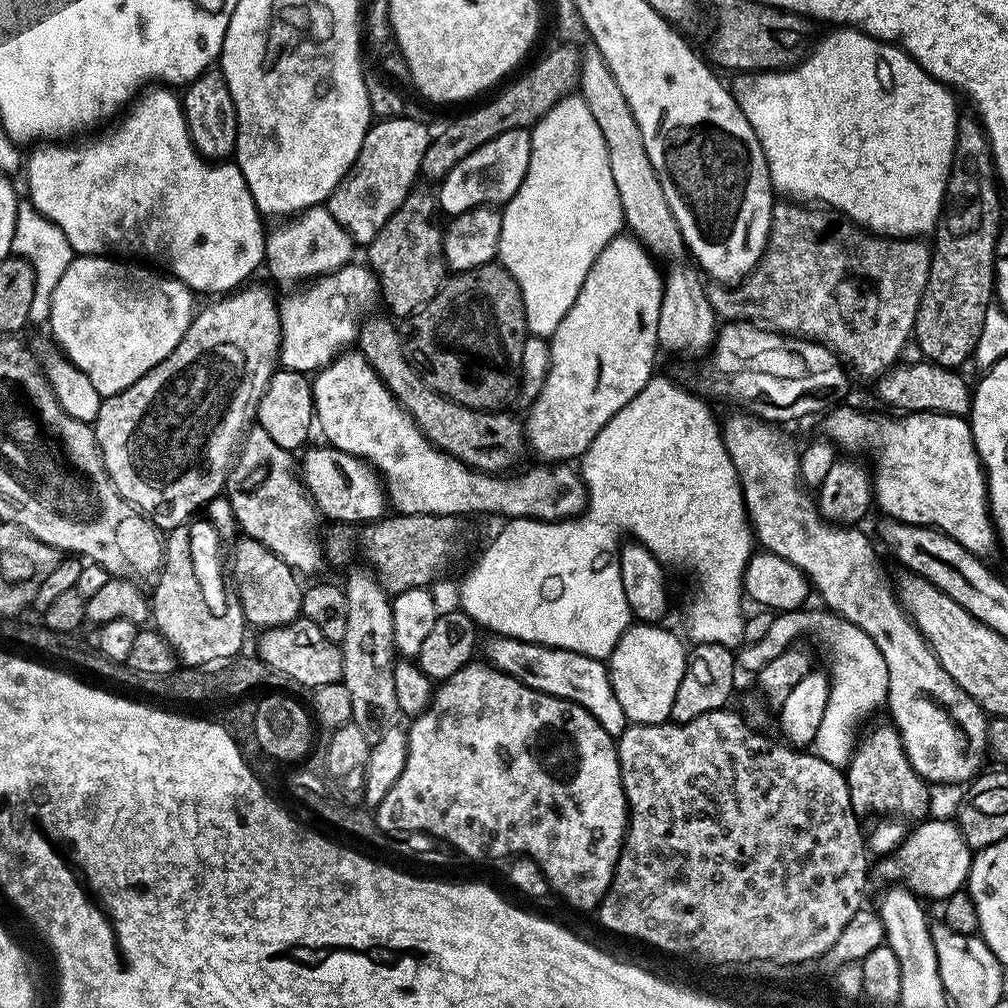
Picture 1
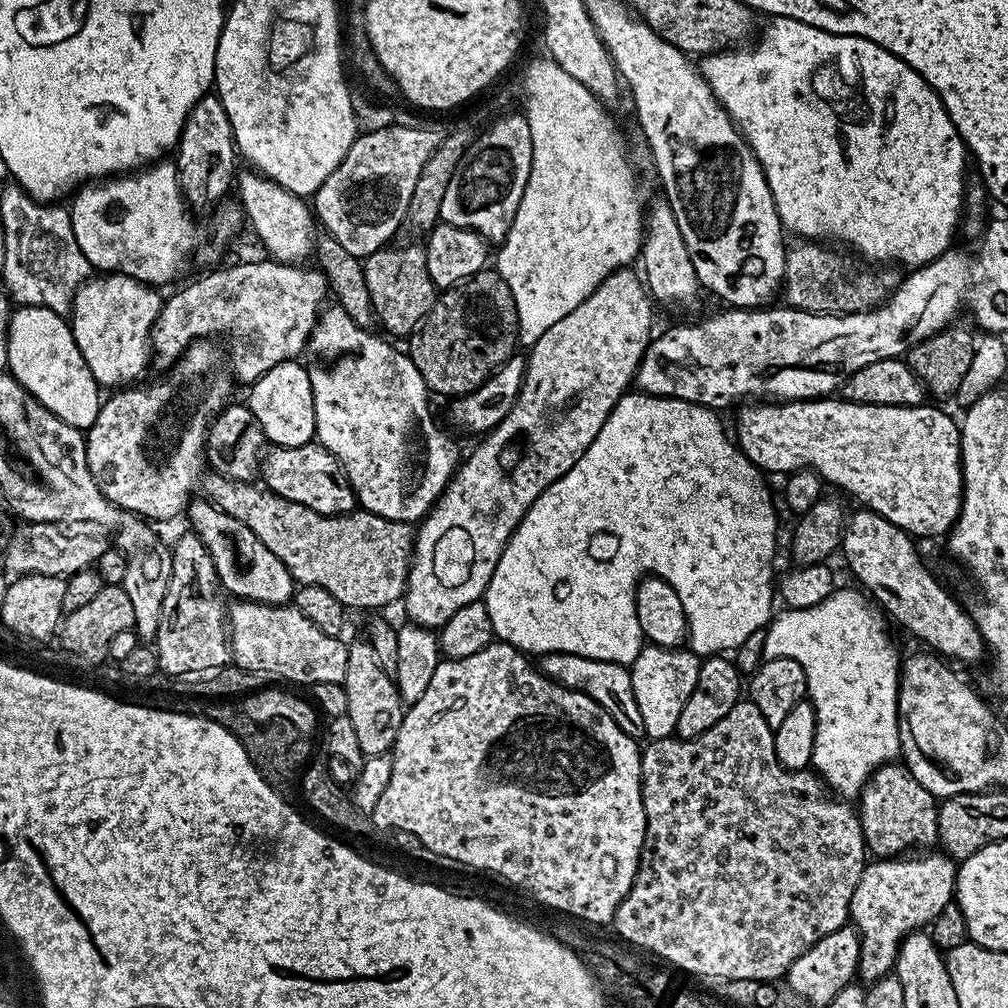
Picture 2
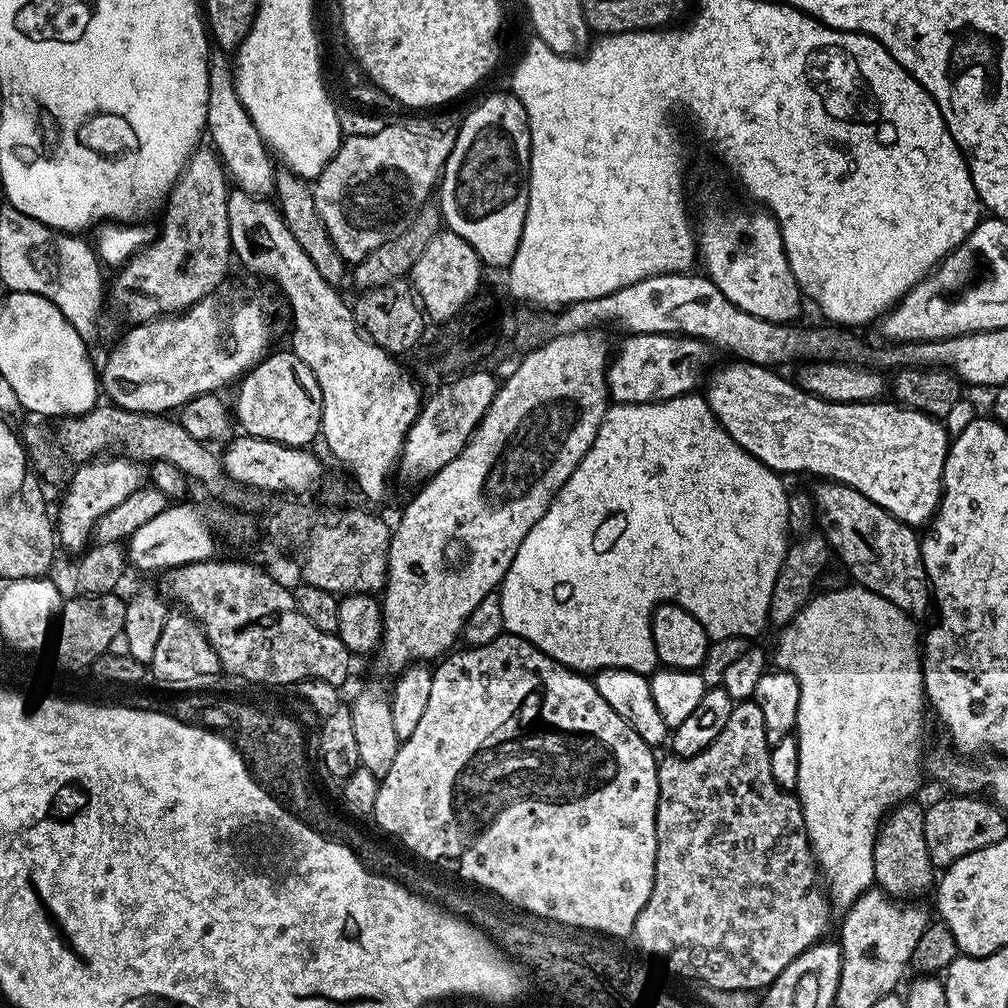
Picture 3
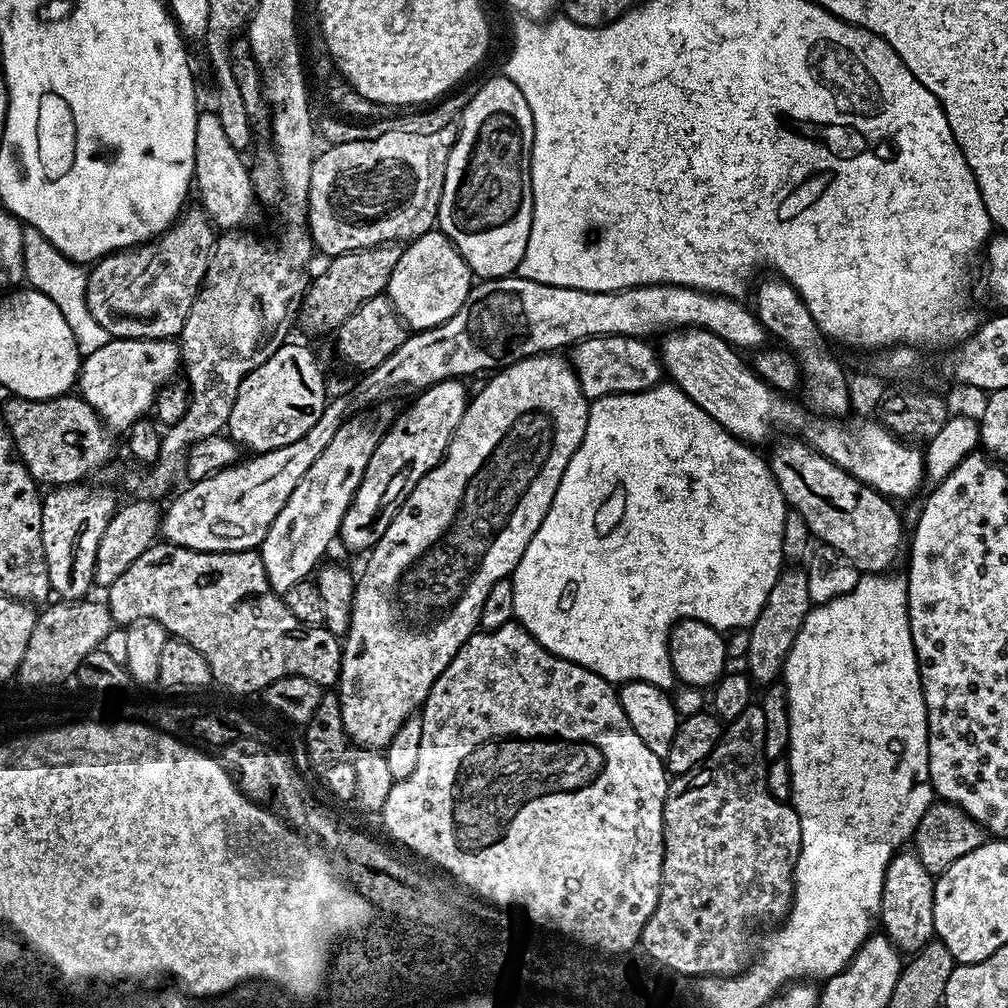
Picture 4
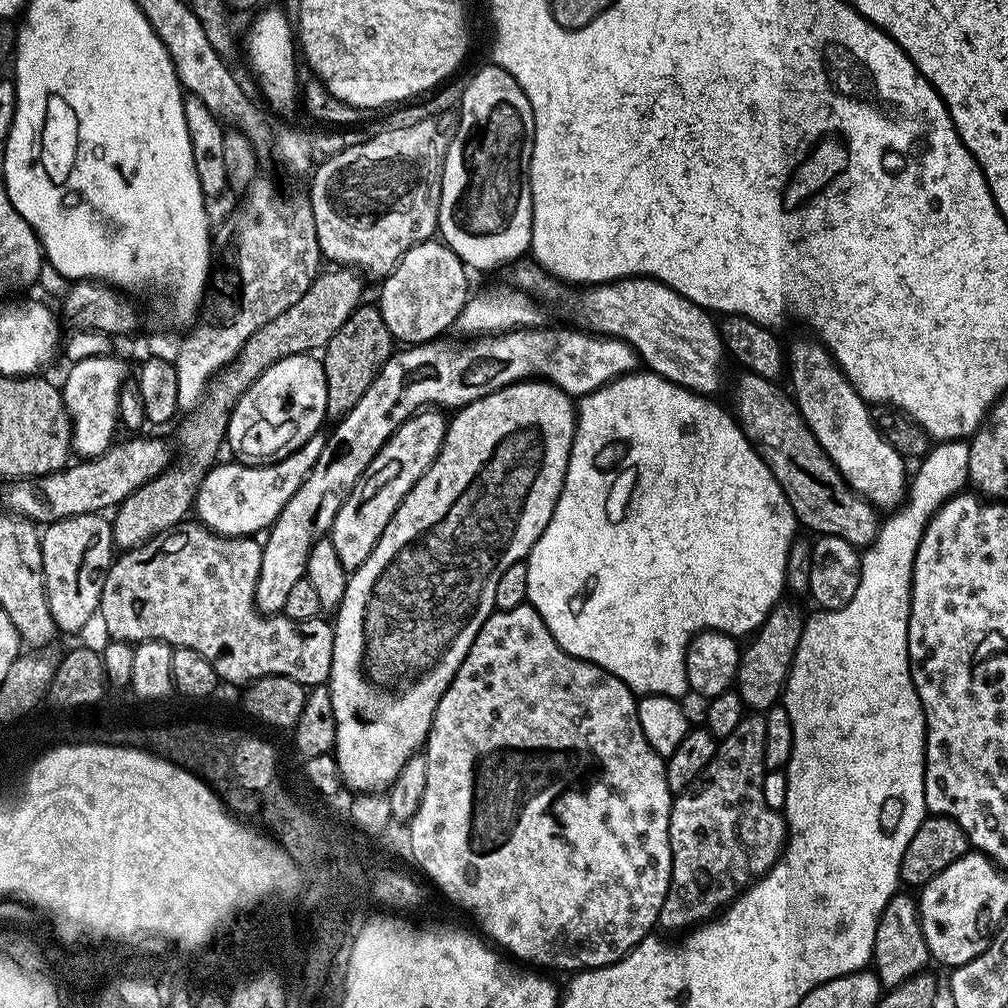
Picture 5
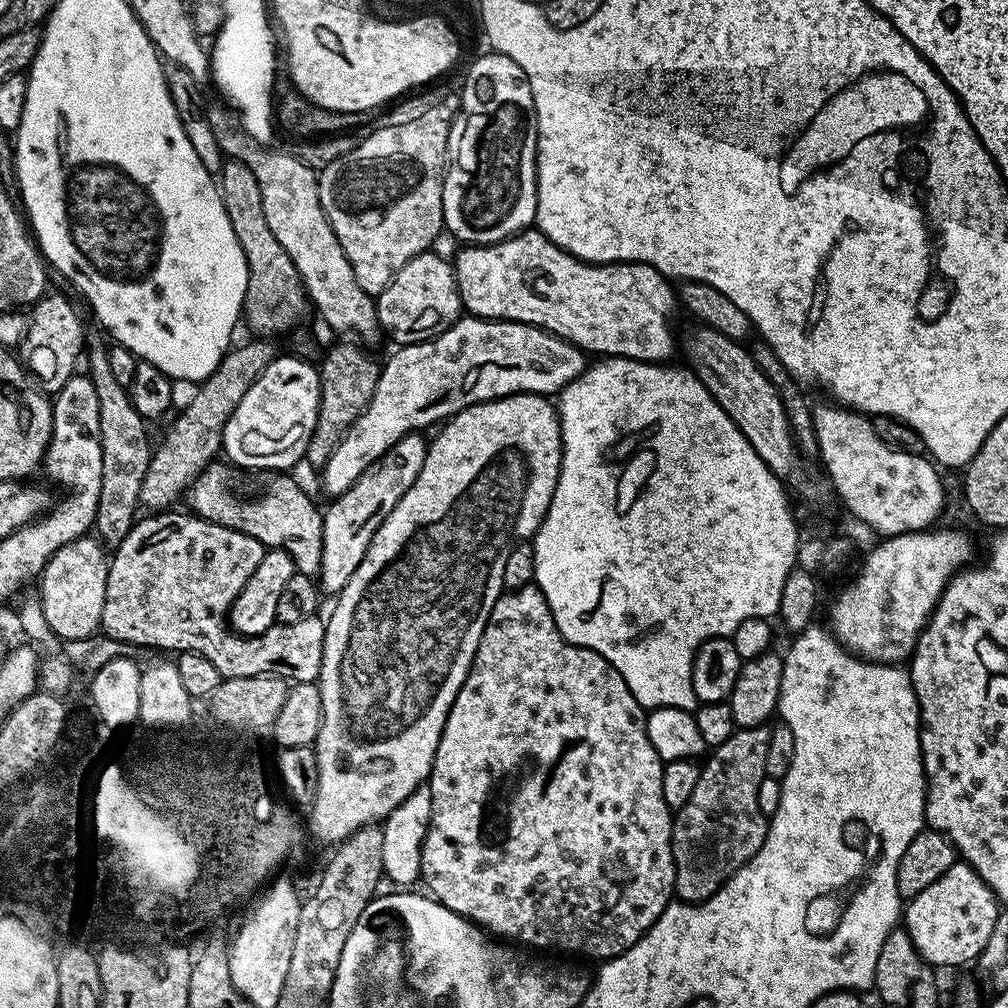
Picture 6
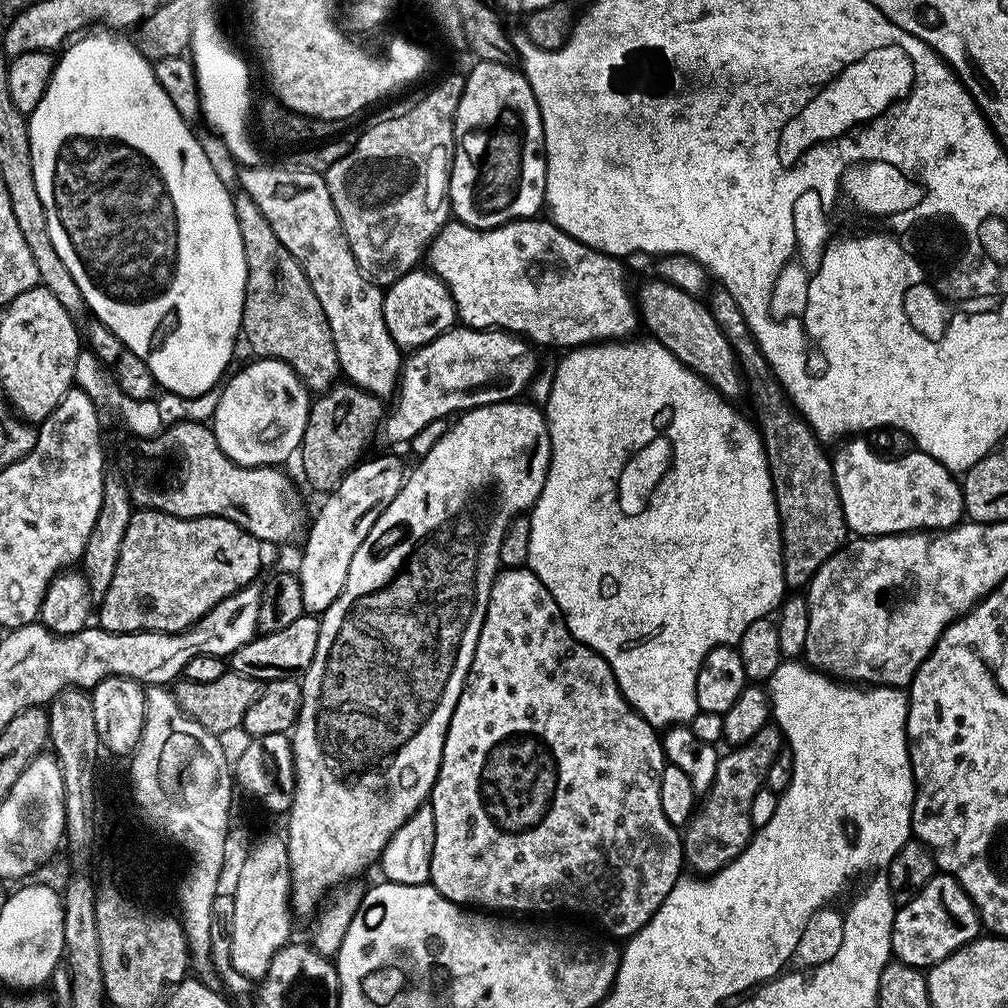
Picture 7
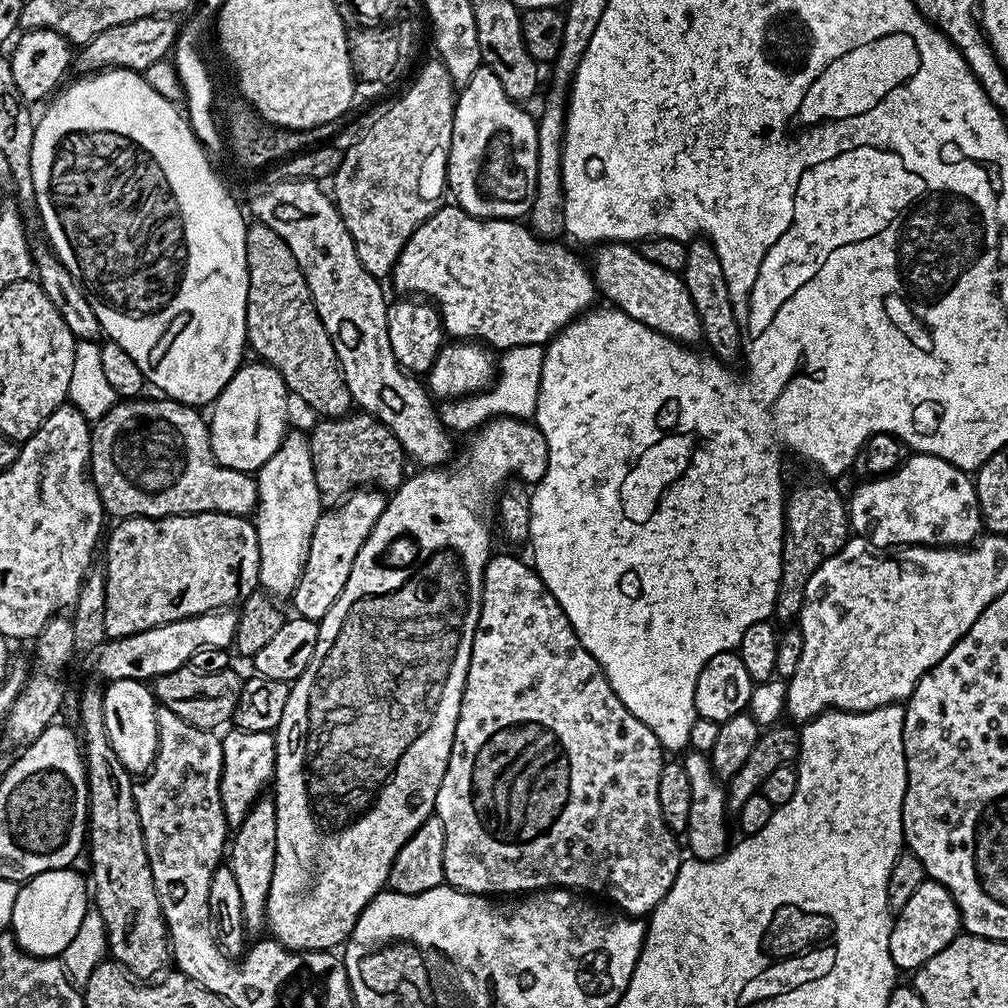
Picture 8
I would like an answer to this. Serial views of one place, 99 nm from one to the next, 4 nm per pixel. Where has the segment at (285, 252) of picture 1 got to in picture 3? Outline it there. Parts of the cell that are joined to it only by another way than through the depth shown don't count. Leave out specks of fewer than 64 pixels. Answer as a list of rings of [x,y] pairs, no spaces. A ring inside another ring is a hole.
[[[213,47],[207,53],[208,61],[208,123],[206,130],[212,134],[211,147],[223,160],[225,169],[242,192],[251,196],[268,198],[274,192],[274,167],[264,139],[258,134],[252,119],[246,114],[236,94],[235,81],[229,57],[224,49]]]

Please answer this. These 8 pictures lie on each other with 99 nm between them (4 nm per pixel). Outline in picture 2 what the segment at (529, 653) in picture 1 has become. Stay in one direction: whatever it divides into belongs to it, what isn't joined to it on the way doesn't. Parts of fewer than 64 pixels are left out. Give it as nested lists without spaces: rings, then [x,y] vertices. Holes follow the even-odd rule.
[[[550,652],[539,657],[538,667],[544,675],[558,681],[562,686],[585,692],[590,698],[594,698],[594,702],[601,704],[612,715],[614,722],[622,726],[626,734],[637,738],[645,735],[641,711],[638,710],[631,685],[631,674],[625,665],[605,660],[591,660],[565,652]]]

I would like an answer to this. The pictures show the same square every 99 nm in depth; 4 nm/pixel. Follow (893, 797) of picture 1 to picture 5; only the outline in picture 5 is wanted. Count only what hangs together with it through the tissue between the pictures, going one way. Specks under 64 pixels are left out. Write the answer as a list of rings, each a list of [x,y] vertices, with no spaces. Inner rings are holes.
[[[900,890],[890,898],[890,902],[886,902],[880,915],[878,930],[874,930],[872,964],[885,989],[897,988],[903,980],[909,980],[929,967],[926,934],[922,934],[920,905],[915,895],[907,896],[904,890]]]

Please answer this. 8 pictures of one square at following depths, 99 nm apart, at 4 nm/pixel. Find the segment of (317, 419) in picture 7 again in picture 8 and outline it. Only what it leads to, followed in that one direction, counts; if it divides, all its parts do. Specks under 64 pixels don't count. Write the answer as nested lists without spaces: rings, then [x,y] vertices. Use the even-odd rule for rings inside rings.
[[[353,410],[339,418],[324,418],[308,436],[314,466],[314,482],[323,503],[328,506],[343,501],[353,490],[371,486],[376,490],[395,490],[404,483],[406,457],[394,434],[371,412]]]

